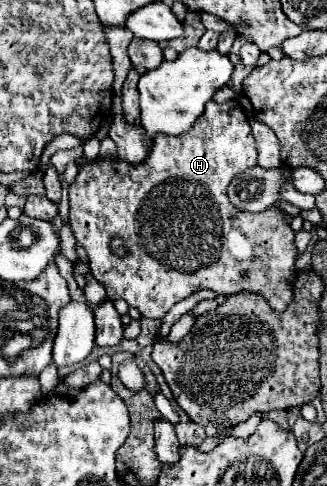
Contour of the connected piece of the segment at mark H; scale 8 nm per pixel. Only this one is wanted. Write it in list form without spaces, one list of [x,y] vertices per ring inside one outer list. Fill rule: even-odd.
[[[212,100],[186,134],[178,138],[158,134],[144,162],[132,166],[120,158],[96,158],[84,166],[70,184],[70,224],[78,244],[88,252],[92,276],[104,284],[108,298],[124,298],[132,308],[138,308],[144,318],[164,318],[176,302],[202,288],[222,296],[242,290],[260,292],[276,312],[286,310],[292,302],[294,260],[298,254],[292,228],[286,224],[278,206],[248,214],[232,206],[226,194],[230,180],[256,164],[256,142],[240,104],[236,100],[224,104]],[[112,236],[122,236],[130,248],[128,256],[118,258],[110,252],[108,244]]]

